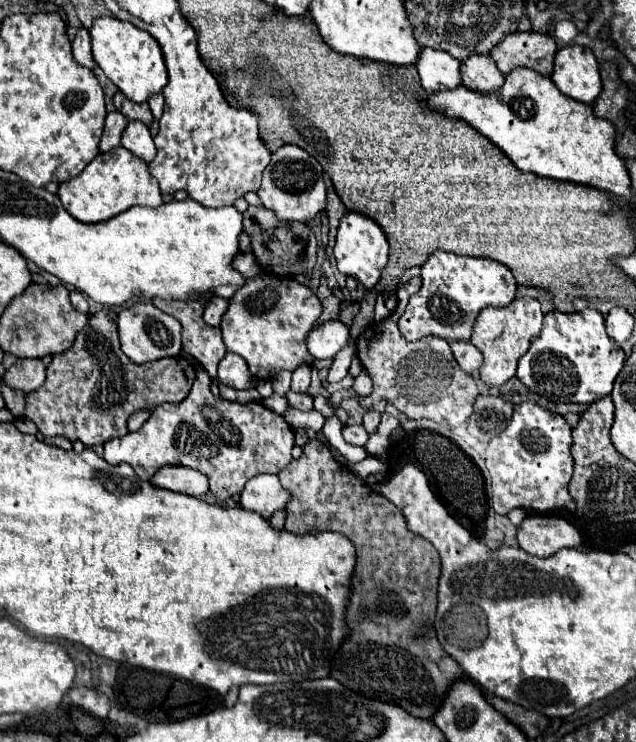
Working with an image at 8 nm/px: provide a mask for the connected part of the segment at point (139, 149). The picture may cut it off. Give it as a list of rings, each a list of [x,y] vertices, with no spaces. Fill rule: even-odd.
[[[129,122],[127,124],[123,138],[121,138],[121,146],[131,150],[135,156],[139,156],[145,162],[151,162],[155,156],[153,138],[149,134],[149,128],[143,122]]]

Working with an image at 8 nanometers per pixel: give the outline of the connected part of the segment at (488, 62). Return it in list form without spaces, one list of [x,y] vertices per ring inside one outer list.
[[[469,56],[469,60],[461,62],[461,76],[467,88],[479,92],[493,92],[503,84],[503,74],[491,56]]]

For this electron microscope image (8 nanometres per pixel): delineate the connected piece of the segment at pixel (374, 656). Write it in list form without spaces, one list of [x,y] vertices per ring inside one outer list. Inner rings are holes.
[[[309,440],[303,446],[303,456],[291,460],[287,468],[279,472],[283,488],[291,492],[287,508],[285,530],[293,534],[309,532],[341,532],[349,536],[357,548],[357,570],[353,576],[353,596],[347,608],[347,622],[351,626],[351,636],[339,650],[335,658],[335,668],[331,676],[345,684],[349,690],[363,694],[367,698],[385,700],[405,708],[409,714],[419,718],[431,718],[439,708],[441,698],[449,690],[451,682],[465,674],[465,670],[441,648],[435,638],[433,618],[437,608],[437,582],[441,574],[441,560],[437,550],[419,534],[407,528],[401,510],[385,496],[375,492],[365,480],[355,476],[349,466],[339,464],[331,450],[319,442]]]

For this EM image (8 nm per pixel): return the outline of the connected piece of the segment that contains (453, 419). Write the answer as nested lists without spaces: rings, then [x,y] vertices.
[[[411,278],[409,282],[401,284],[397,288],[397,308],[385,320],[371,322],[365,328],[365,332],[357,338],[357,358],[373,380],[373,392],[367,398],[359,398],[359,404],[365,410],[369,410],[379,400],[387,400],[393,406],[397,406],[403,414],[407,414],[407,418],[411,420],[429,418],[455,428],[467,422],[479,392],[473,376],[461,372],[445,340],[427,336],[425,340],[407,342],[401,336],[397,328],[397,320],[403,314],[409,298],[419,288],[421,288],[421,278]]]

